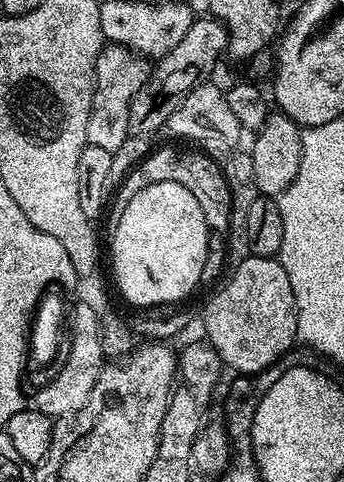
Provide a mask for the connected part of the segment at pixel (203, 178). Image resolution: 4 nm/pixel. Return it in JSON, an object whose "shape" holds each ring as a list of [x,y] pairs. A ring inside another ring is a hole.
{"shape":[[[167,145],[164,149],[155,149],[123,182],[118,185],[113,193],[113,205],[115,201],[116,210],[121,211],[129,203],[129,199],[133,199],[133,195],[137,195],[145,187],[149,187],[153,183],[181,183],[181,187],[185,187],[185,191],[193,191],[193,199],[197,199],[197,203],[201,203],[201,211],[207,220],[208,230],[215,229],[220,235],[226,234],[230,227],[231,213],[231,193],[230,185],[227,182],[226,175],[218,163],[206,153],[206,151],[198,151],[195,147],[187,147],[191,149],[174,149],[173,146]]]}

